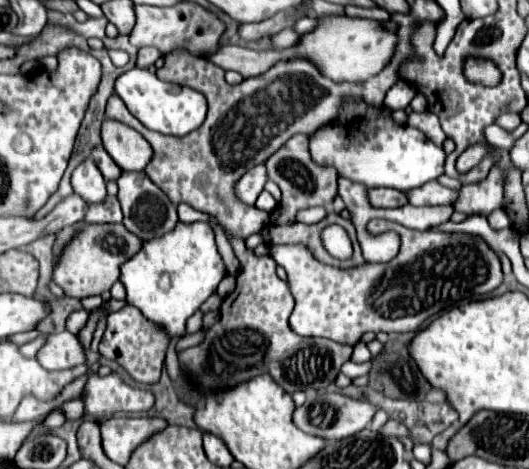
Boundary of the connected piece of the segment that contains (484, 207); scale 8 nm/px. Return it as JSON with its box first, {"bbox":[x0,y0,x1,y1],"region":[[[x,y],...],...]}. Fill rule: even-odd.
{"bbox":[456,166,504,216],"region":[[[493,166],[486,178],[480,182],[464,184],[460,188],[462,204],[456,210],[466,214],[484,214],[488,216],[496,208],[504,208],[504,176],[498,166]]]}

